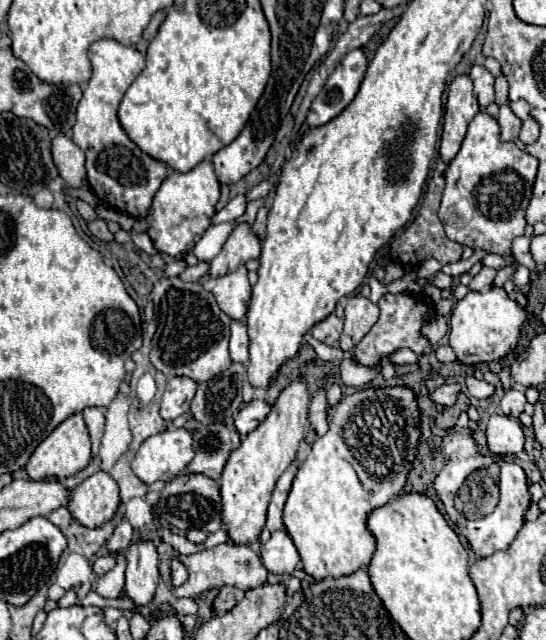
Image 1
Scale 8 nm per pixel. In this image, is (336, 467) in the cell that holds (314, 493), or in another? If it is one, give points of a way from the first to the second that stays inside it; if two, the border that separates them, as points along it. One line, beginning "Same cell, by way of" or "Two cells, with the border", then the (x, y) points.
Same cell, by way of (324, 485)

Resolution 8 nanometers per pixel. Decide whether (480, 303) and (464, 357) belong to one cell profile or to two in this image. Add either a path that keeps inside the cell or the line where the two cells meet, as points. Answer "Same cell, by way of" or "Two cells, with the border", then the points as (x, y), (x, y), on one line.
Same cell, by way of (475, 331)

